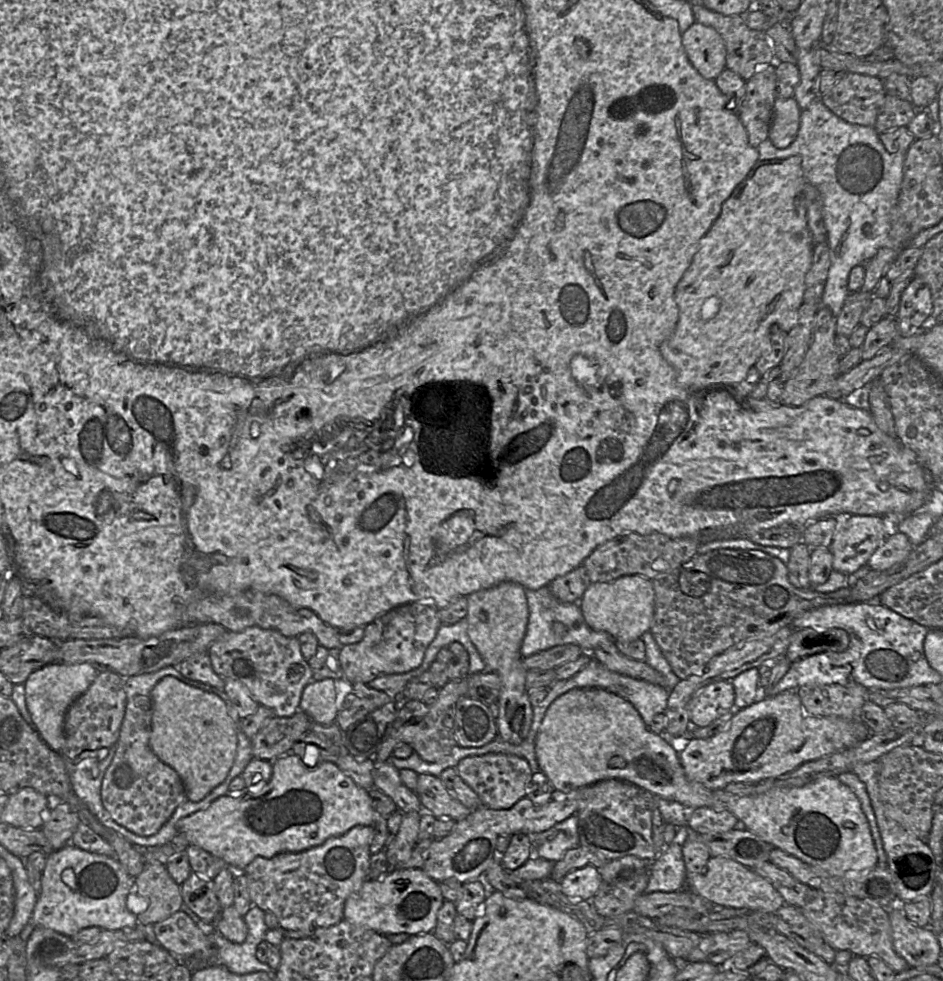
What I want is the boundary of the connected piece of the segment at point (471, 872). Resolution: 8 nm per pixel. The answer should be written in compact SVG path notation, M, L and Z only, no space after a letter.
M581 789L573 790L568 793L554 791L551 799L544 805L537 805L529 798L525 797L516 803L510 809L494 810L481 806L472 812L463 820L456 823L452 832L443 839L435 839L429 848L428 855L424 861L422 870L434 881L441 883L444 881L458 881L461 884L470 881L477 881L479 876L496 861L496 845L500 837L505 835L514 835L516 833L525 833L528 835L537 835L563 822L576 814L582 804Z

